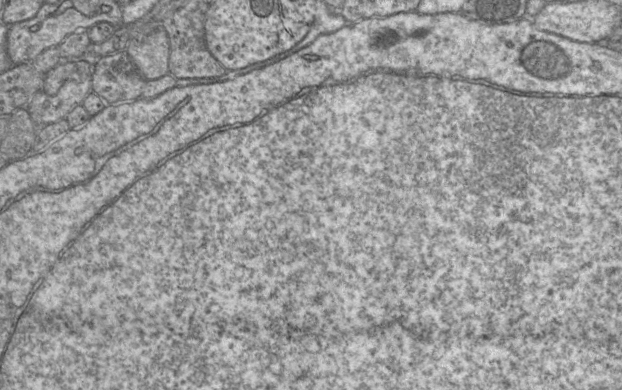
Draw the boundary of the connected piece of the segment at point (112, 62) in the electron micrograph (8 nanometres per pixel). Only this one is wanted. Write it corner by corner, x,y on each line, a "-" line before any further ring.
126,51
98,58
92,73
91,92
104,99
108,105
142,98
146,80
140,75

